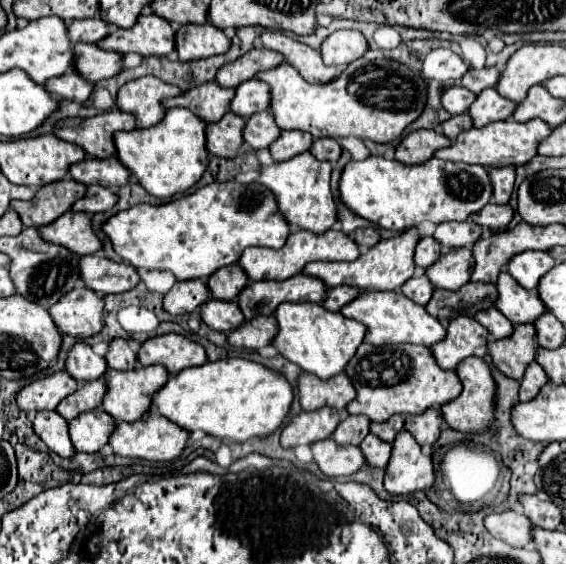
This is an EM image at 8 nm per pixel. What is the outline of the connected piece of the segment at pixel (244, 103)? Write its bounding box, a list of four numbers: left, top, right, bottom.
[231,79,271,117]

